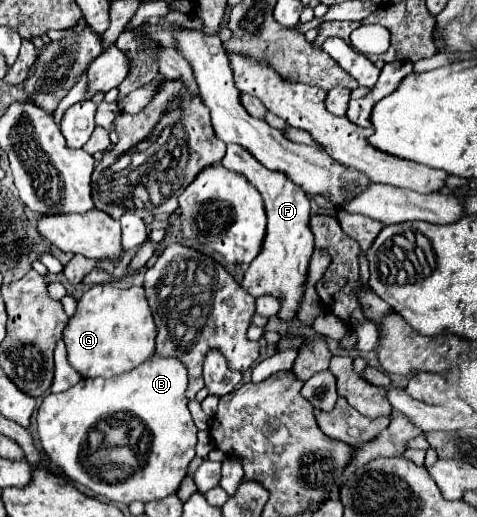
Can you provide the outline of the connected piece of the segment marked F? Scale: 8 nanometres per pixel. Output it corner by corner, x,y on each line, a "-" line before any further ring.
229,143
221,163
227,169
239,171
247,177
247,181
261,193
267,211
267,233
261,251
245,271
241,287
247,289
251,295
265,295
265,293
275,295
281,301
279,317
291,319
295,317
299,301
303,297
307,265
313,253
313,233
309,229
309,195
299,185
295,185
287,175
283,175
281,171
267,169
247,149
239,145

